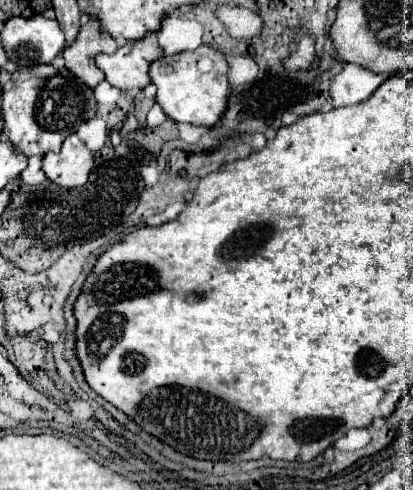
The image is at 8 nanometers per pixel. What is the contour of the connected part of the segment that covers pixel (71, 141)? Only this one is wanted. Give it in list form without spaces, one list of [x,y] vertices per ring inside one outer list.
[[[76,133],[66,137],[60,153],[50,153],[42,159],[42,171],[60,187],[82,187],[94,167],[94,155],[78,139]]]

